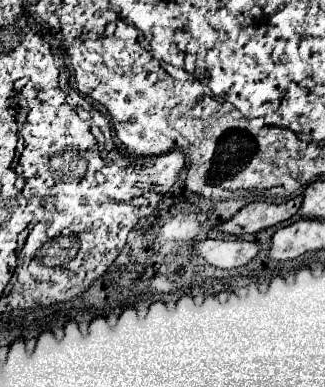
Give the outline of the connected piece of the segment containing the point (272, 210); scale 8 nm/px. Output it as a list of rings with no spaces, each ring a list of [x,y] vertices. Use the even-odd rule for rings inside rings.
[[[302,196],[290,198],[284,204],[266,204],[266,202],[252,202],[246,208],[242,208],[232,220],[222,222],[218,228],[228,234],[254,234],[260,230],[266,230],[270,226],[276,226],[284,220],[290,220],[302,204]]]

